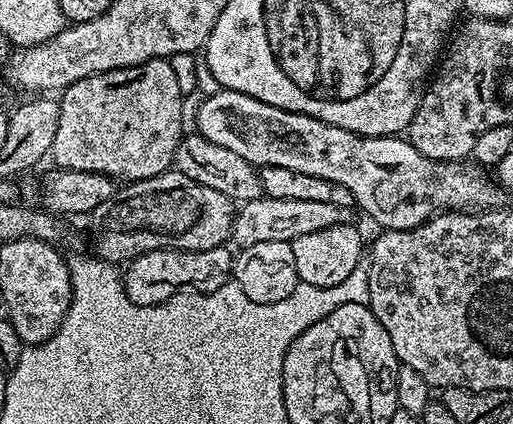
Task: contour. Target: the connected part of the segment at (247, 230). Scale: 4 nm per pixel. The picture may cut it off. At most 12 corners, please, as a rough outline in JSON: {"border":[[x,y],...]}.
{"border":[[262,197],[236,208],[228,242],[292,243],[336,223],[353,207]]}

